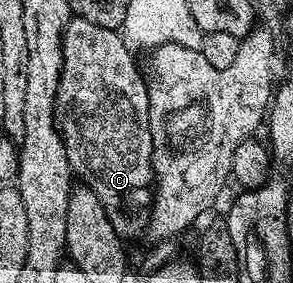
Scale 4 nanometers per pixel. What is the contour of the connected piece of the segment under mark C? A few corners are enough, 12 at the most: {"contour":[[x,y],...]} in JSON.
{"contour":[[70,18],[57,130],[118,235],[153,202],[149,86]]}

